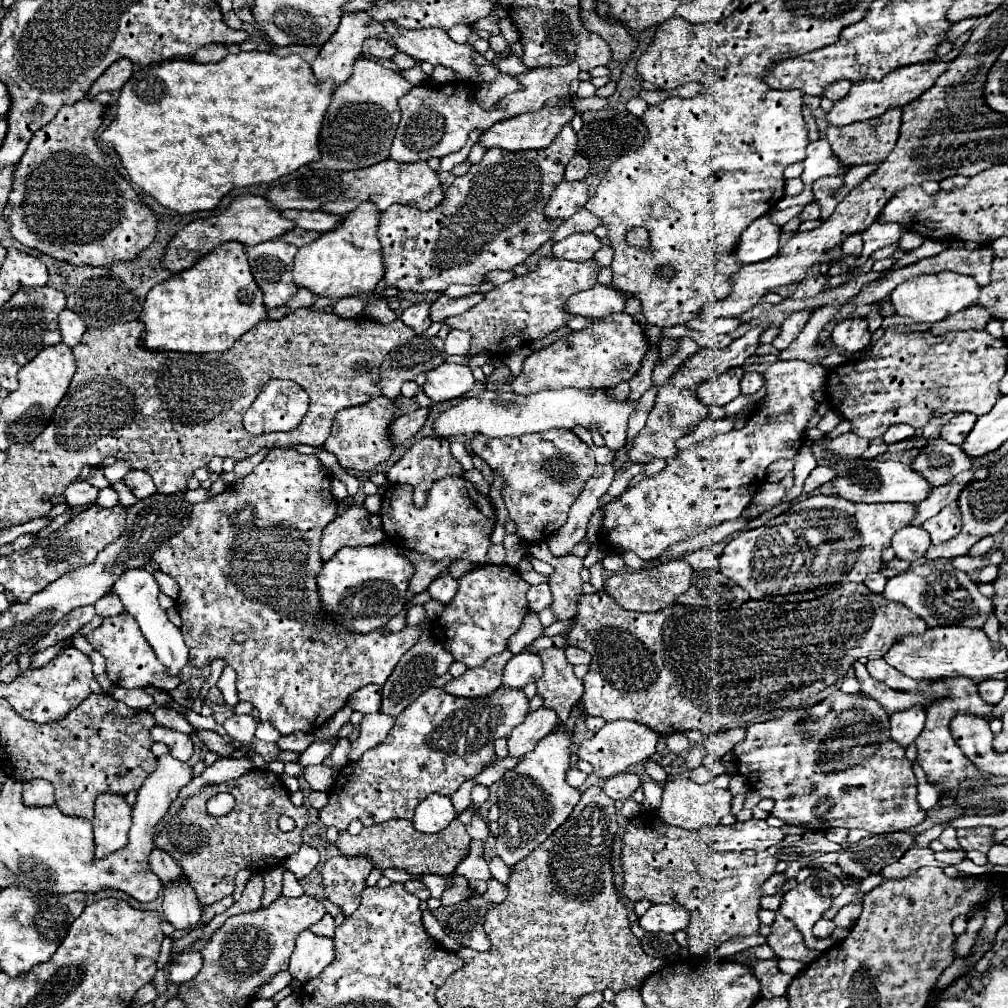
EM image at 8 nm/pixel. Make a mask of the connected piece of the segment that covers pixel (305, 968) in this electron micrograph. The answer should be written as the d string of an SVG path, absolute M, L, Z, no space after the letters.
M302 932L304 940L296 938L296 948L290 958L288 972L292 978L300 982L308 982L316 978L334 958L334 944L326 944L326 940L314 940L312 932Z

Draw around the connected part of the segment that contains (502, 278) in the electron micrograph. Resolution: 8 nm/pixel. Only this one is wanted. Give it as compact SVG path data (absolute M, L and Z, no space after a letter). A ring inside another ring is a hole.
M493 270L485 275L485 279L494 285L501 285L512 278L512 270Z

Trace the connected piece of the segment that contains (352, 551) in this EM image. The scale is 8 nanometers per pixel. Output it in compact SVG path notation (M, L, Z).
M386 540L378 546L342 548L336 552L328 562L324 562L324 568L318 574L318 588L324 608L338 624L358 632L370 632L382 628L404 608L412 574L412 562L402 554L402 550L398 552L398 546Z

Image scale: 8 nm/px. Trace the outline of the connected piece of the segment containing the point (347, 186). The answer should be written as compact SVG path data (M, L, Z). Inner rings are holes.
M384 160L384 162L364 168L364 170L342 172L342 180L344 180L342 200L328 202L322 206L322 210L346 216L346 214L354 212L358 204L374 202L378 212L384 212L390 204L408 204L408 206L416 206L418 210L428 212L428 210L434 210L440 204L440 200L444 200L444 190L440 186L438 174L426 162L400 164L400 162Z

